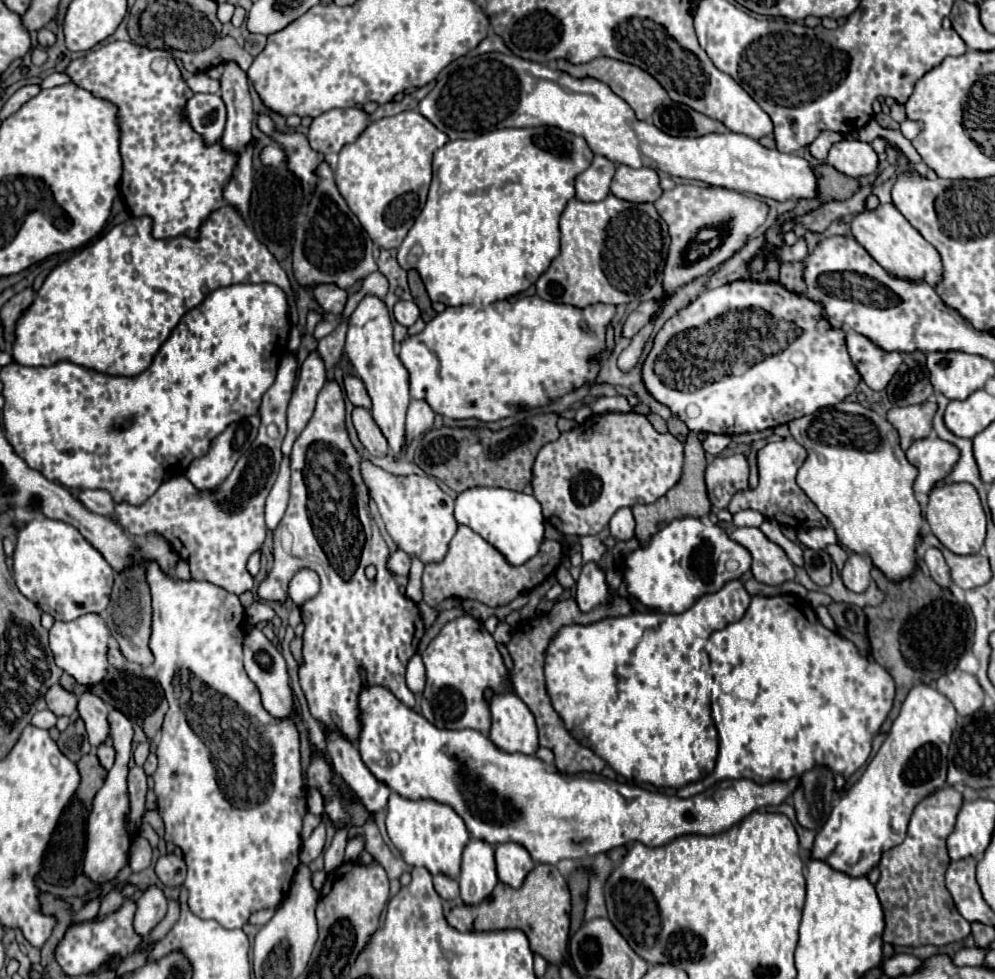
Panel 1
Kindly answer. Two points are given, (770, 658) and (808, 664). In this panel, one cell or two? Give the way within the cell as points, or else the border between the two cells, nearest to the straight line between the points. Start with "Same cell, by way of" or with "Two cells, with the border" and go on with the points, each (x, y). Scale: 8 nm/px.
Same cell, by way of (789, 651)

